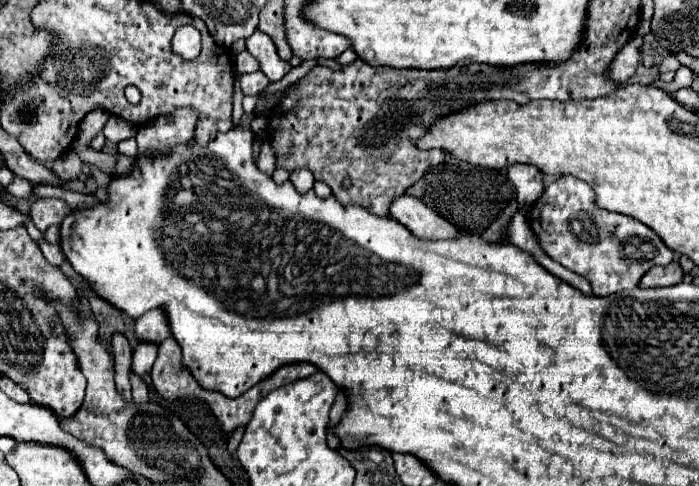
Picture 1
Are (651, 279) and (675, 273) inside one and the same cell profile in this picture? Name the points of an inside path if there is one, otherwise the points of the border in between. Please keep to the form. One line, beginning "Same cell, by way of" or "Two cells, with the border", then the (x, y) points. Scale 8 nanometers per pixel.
Same cell, by way of (658, 280)

